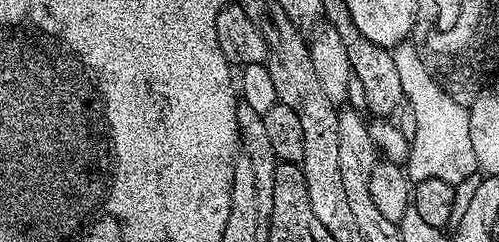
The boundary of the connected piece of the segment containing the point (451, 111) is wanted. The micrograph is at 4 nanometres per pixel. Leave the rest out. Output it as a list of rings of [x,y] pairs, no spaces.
[[[411,40],[400,42],[391,50],[391,55],[393,64],[397,64],[397,72],[401,72],[401,88],[406,105],[414,110],[417,116],[417,132],[409,139],[411,151],[407,154],[407,162],[405,161],[407,176],[415,184],[434,178],[440,178],[448,184],[459,182],[459,187],[456,185],[451,195],[451,220],[457,224],[461,216],[465,216],[465,208],[469,208],[481,181],[480,175],[476,173],[479,161],[473,148],[473,139],[469,137],[471,111],[468,107],[457,104],[453,96],[449,96],[435,83],[435,78],[429,68],[425,68]]]

